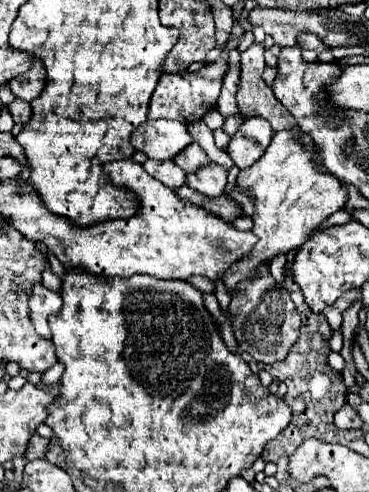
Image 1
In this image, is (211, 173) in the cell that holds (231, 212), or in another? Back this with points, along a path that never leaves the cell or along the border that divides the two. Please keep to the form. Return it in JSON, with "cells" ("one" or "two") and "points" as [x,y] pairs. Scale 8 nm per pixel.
{"cells":"two","points":[[185,185],[189,186],[192,190],[198,191],[200,194],[203,194],[204,196],[218,197],[224,195]]}

